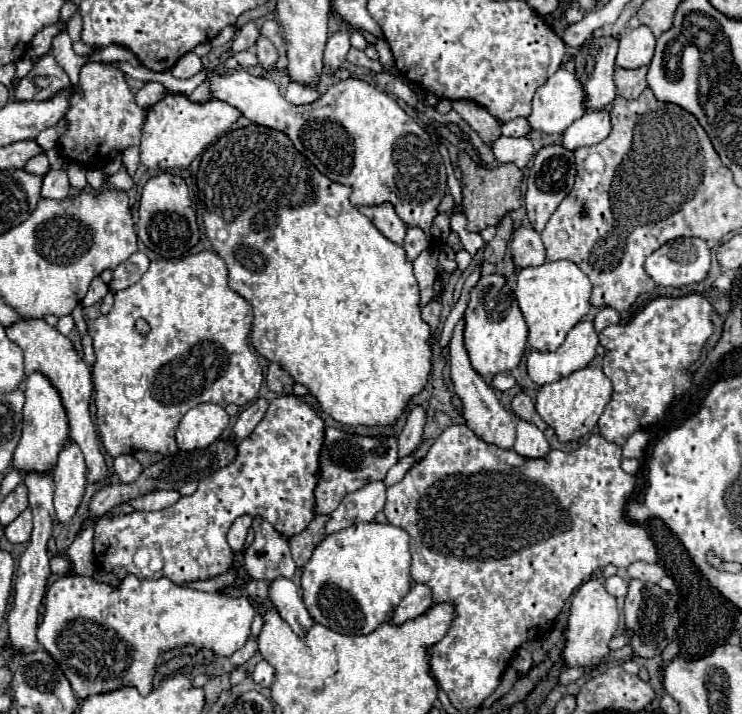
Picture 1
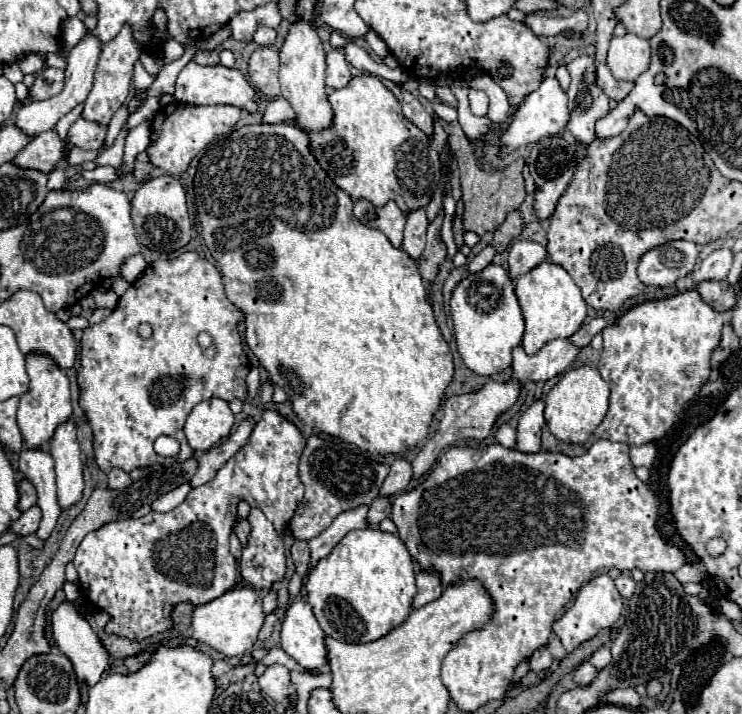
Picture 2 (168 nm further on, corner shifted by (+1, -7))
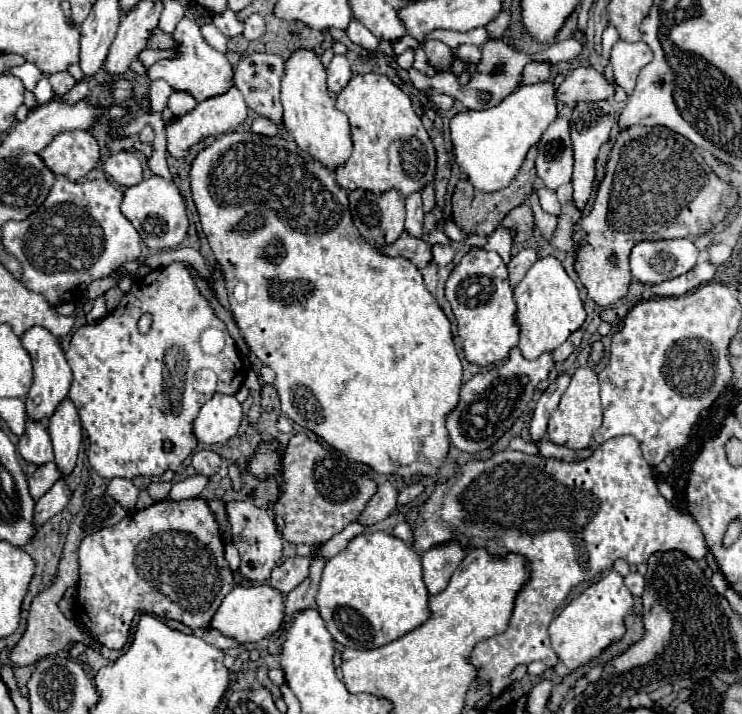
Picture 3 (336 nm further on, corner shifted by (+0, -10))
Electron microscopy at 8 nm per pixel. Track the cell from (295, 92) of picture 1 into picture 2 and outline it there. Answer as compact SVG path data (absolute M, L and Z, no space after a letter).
M277 97L277 99L269 101L265 111L263 111L263 121L265 123L285 123L291 117L295 117L295 111L285 97Z

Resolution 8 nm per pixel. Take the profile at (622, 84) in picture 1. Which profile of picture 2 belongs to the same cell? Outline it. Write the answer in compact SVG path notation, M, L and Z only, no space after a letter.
M599 65L597 67L597 83L601 83L601 89L607 93L607 97L615 99L615 101L623 101L635 87L633 81L615 79L607 65Z

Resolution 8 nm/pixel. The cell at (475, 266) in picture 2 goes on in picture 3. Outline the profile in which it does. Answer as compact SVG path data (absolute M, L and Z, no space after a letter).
M498 226L498 228L488 236L488 244L486 244L484 248L498 252L498 254L502 256L502 260L508 264L508 262L510 262L512 244L514 244L514 230L512 230L512 228L506 228L506 226Z

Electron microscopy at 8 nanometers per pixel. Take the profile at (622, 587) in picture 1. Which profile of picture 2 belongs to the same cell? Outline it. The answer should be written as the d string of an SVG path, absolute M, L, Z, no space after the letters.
M621 575L621 577L615 579L615 587L617 587L617 591L621 593L623 599L629 599L635 591L635 581L631 579L631 575Z

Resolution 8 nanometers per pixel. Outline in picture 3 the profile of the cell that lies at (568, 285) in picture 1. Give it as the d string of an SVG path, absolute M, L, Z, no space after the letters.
M546 256L534 262L522 282L518 282L514 288L514 298L518 306L516 324L520 328L518 348L526 360L534 360L544 352L556 350L586 320L576 282L566 274L560 260L554 256Z

